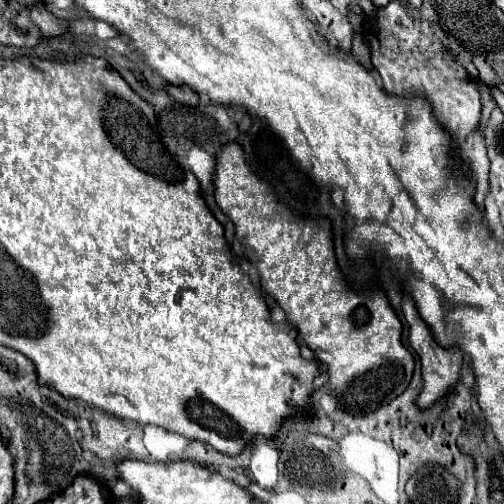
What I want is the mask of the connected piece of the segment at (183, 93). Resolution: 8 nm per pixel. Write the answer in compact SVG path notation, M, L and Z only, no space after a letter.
M168 85L168 93L182 105L196 105L200 101L200 95L188 85Z

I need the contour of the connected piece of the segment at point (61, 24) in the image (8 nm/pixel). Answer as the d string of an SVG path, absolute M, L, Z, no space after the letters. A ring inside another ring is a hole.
M44 3L32 5L32 21L36 21L46 37L62 37L64 33L68 33L68 21L52 15Z

